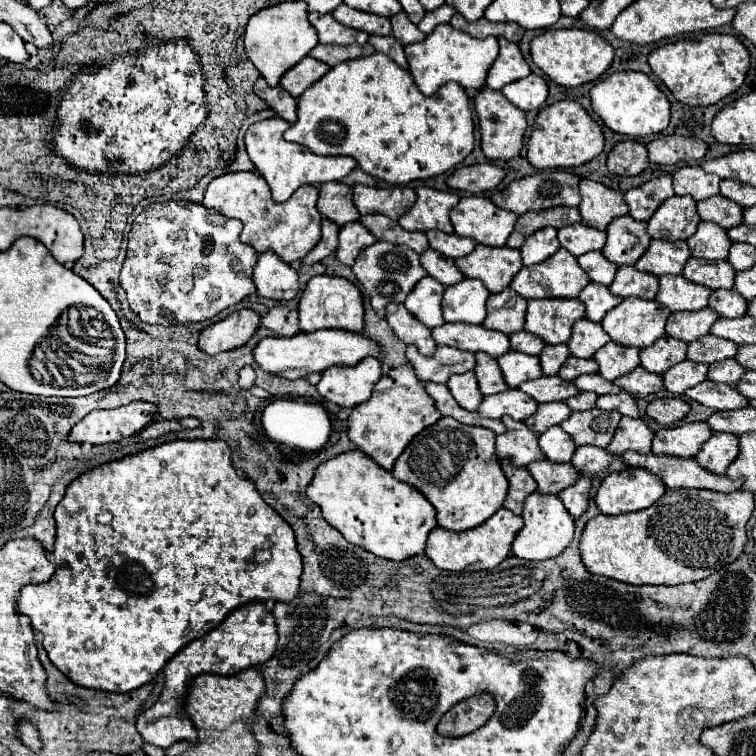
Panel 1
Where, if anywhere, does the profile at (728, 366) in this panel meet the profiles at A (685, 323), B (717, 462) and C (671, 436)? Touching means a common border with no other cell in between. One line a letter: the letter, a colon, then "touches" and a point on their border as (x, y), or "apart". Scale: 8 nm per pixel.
A: apart
B: apart
C: apart

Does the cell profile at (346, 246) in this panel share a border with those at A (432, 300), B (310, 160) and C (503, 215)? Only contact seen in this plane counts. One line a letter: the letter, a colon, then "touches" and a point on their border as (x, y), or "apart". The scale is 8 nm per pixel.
A: apart
B: apart
C: apart

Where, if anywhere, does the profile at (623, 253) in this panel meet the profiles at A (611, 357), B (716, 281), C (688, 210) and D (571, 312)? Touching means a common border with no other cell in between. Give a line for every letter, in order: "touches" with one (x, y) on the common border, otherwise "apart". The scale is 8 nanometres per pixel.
A: apart
B: apart
C: touches (647, 231)
D: apart

